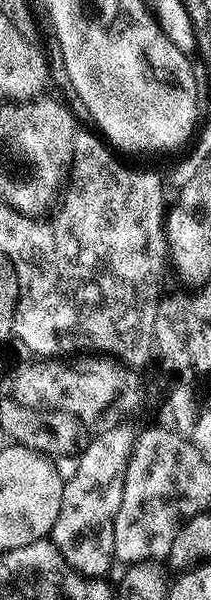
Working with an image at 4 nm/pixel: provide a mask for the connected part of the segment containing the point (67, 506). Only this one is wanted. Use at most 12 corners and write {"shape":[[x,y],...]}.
{"shape":[[96,434],[64,480],[51,540],[71,567],[106,576],[137,438]]}

